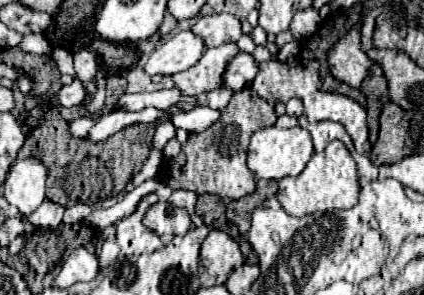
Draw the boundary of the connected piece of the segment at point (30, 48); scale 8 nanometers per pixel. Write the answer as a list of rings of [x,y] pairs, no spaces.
[[[33,32],[23,34],[17,48],[23,50],[23,52],[31,52],[31,54],[51,54],[51,46],[45,40],[45,36],[43,34],[33,34]]]

